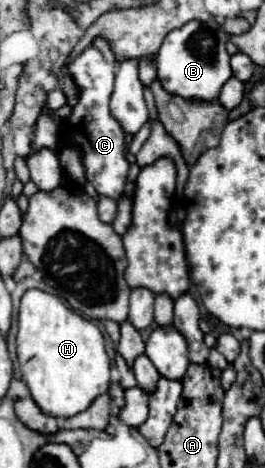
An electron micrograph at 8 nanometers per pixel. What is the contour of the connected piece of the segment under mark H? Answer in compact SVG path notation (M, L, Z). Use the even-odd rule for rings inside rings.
M29 289L19 307L17 332L17 357L21 367L21 377L27 383L31 397L41 407L41 411L55 417L71 417L85 411L95 397L107 393L109 389L109 357L105 353L105 341L97 325L77 315L73 309L65 307L57 295L45 293L41 289Z

